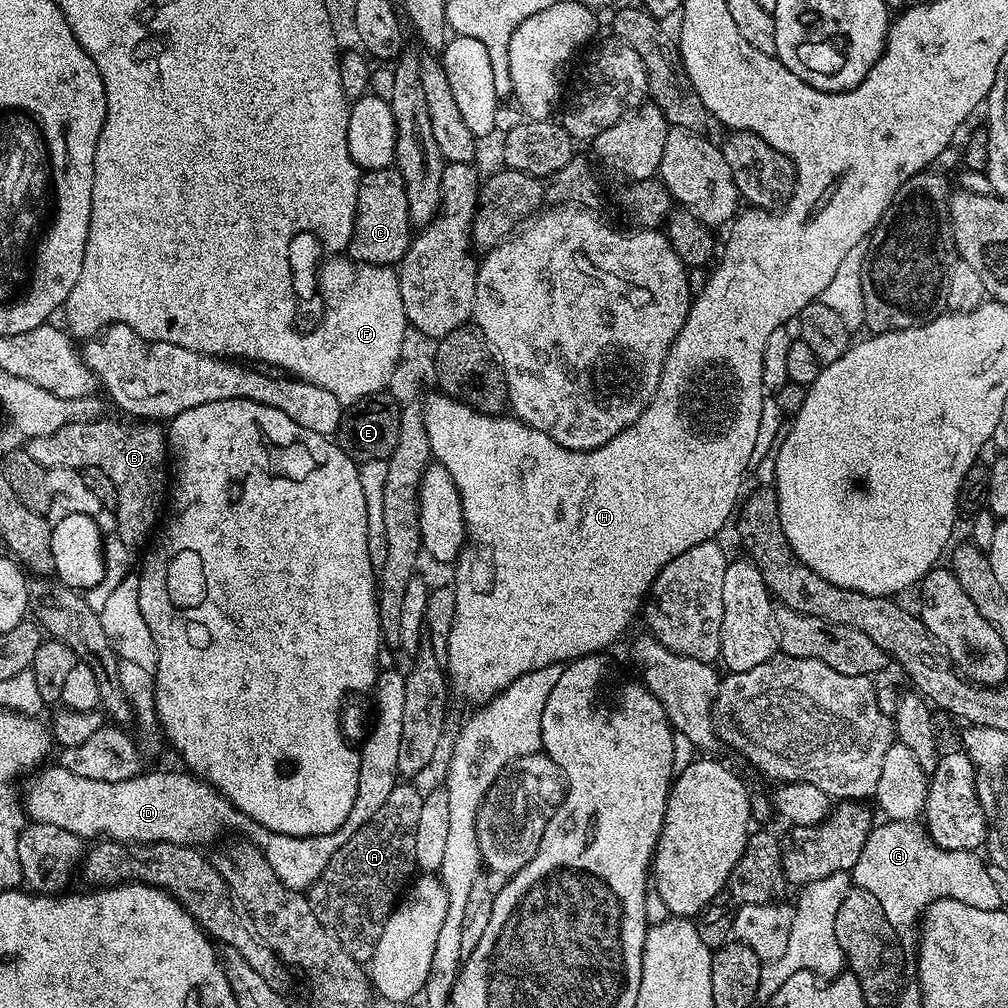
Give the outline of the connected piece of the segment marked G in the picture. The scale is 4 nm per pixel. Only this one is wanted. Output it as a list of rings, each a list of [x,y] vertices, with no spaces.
[[[888,820],[883,823],[877,823],[866,838],[866,846],[862,846],[862,854],[858,854],[858,862],[850,875],[855,887],[878,898],[886,922],[894,926],[905,949],[917,947],[918,925],[924,909],[934,900],[966,902],[966,906],[978,906],[978,910],[1000,908],[998,890],[988,873],[988,864],[983,859],[980,861],[975,851],[940,848],[916,822]]]

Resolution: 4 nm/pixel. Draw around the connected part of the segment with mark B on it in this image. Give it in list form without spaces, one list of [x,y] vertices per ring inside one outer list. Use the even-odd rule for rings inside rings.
[[[97,418],[91,422],[79,420],[62,426],[49,436],[31,437],[26,450],[34,462],[47,469],[54,466],[81,470],[97,468],[107,474],[110,482],[114,482],[114,490],[118,490],[118,506],[114,509],[115,535],[120,536],[128,548],[140,550],[157,531],[156,519],[160,516],[160,507],[166,504],[166,489],[170,484],[166,432],[156,422],[140,422],[137,428],[127,428],[120,420],[104,419]]]

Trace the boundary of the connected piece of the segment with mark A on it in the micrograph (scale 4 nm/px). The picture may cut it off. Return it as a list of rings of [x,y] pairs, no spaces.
[[[400,782],[394,790],[390,790],[390,798],[386,798],[382,810],[378,810],[374,818],[367,820],[339,848],[334,858],[330,858],[326,870],[322,870],[322,874],[306,892],[310,906],[314,910],[314,918],[318,918],[318,922],[322,922],[322,926],[339,942],[342,950],[350,954],[350,958],[354,958],[362,966],[371,961],[374,946],[378,946],[378,938],[382,934],[382,926],[388,921],[389,914],[398,903],[398,897],[405,891],[410,877],[418,868],[416,831],[418,830],[418,814],[422,814],[424,796],[412,784],[415,783]]]

